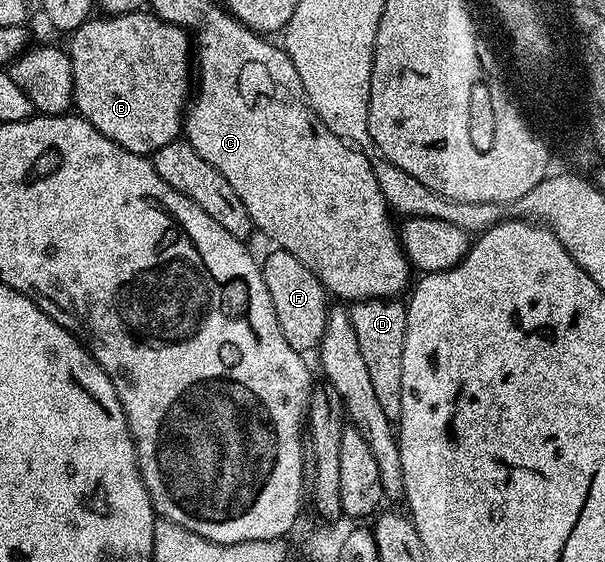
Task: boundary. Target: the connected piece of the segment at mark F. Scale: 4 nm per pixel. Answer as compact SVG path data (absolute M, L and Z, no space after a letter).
M273 247L272 253L262 260L262 271L266 290L270 290L270 302L274 302L274 314L278 318L278 326L282 330L282 338L298 353L319 349L320 340L326 331L326 318L330 307L330 296L324 283L318 279L294 254L284 248Z

